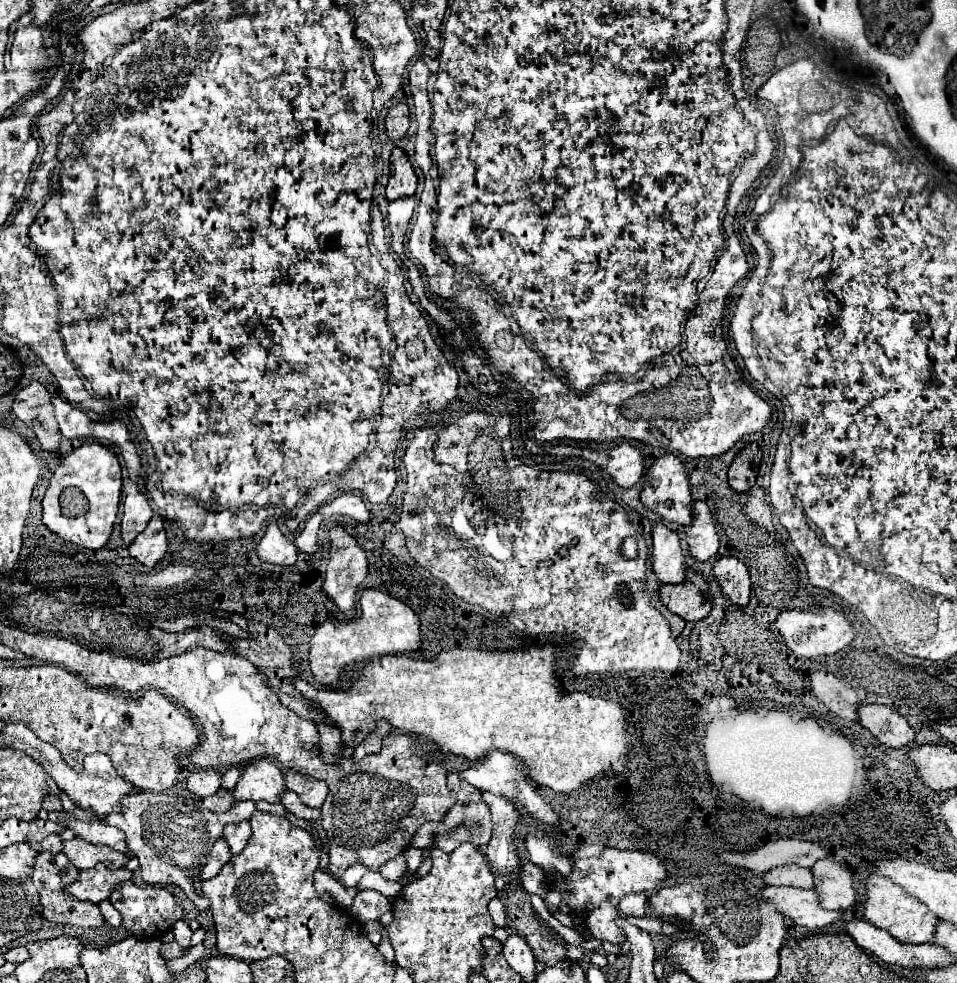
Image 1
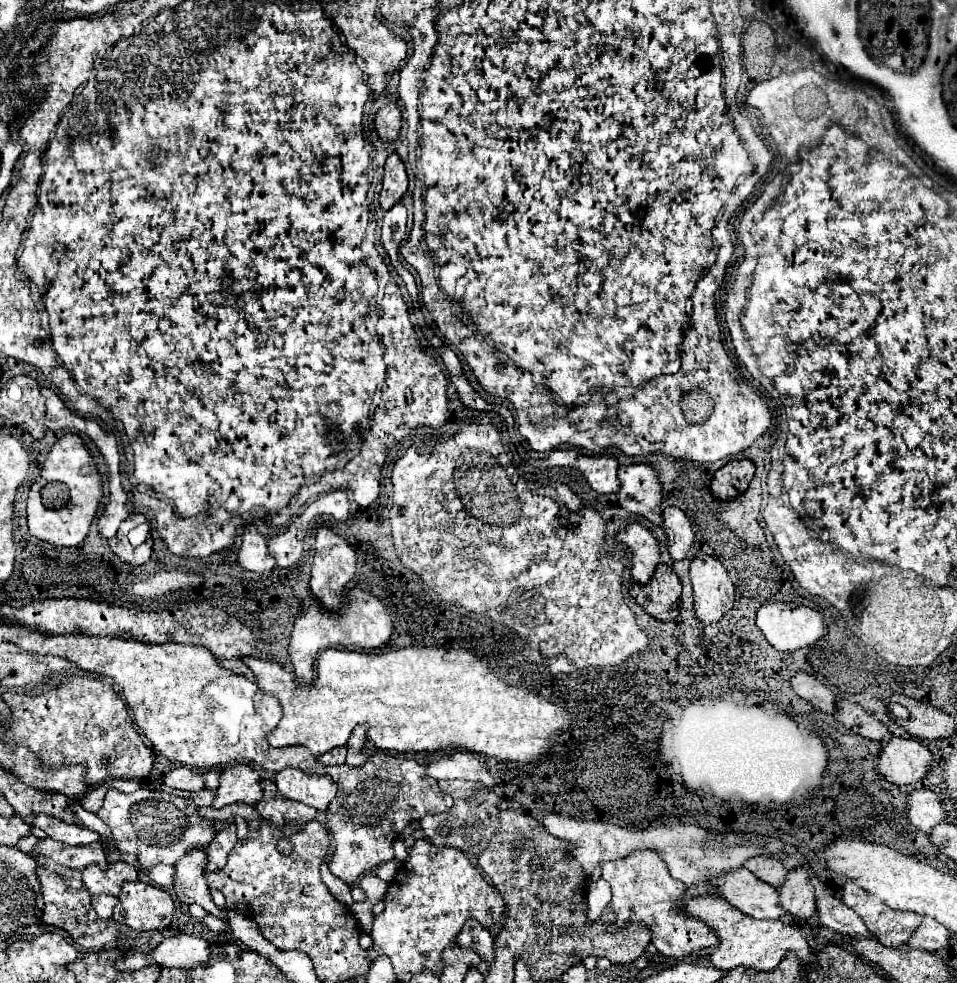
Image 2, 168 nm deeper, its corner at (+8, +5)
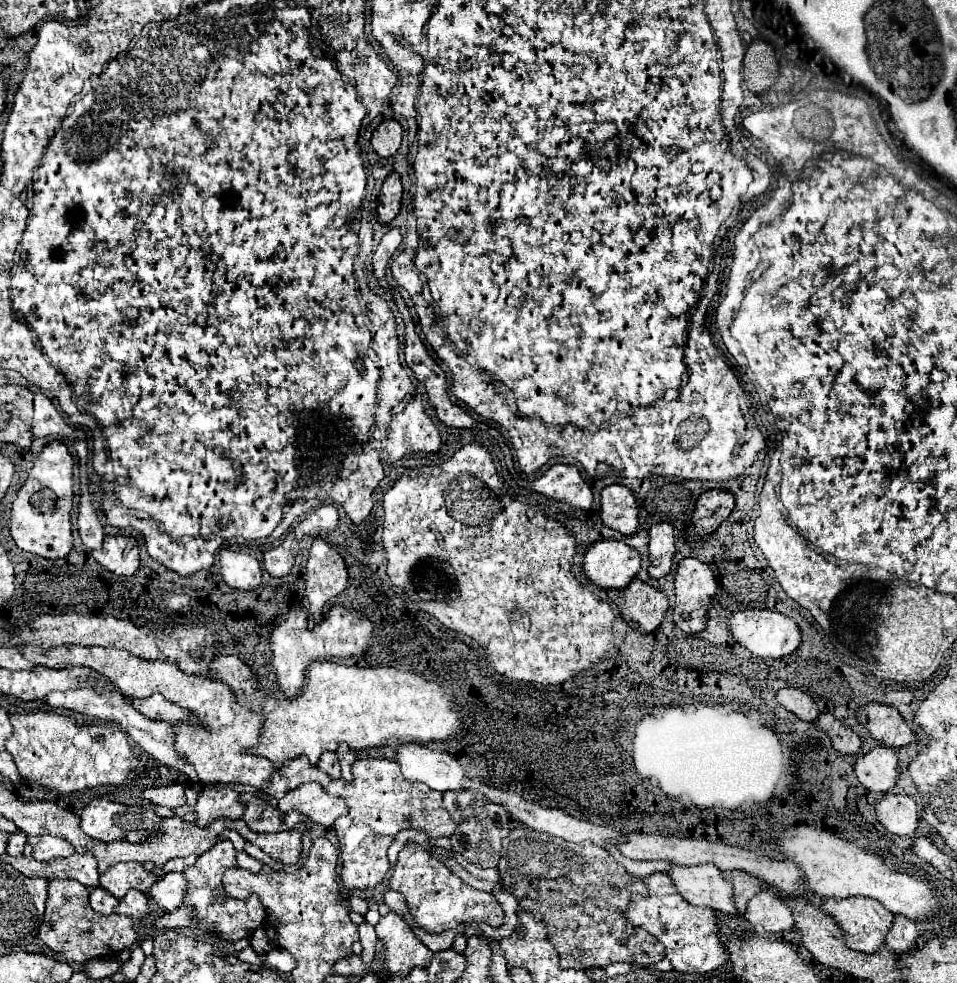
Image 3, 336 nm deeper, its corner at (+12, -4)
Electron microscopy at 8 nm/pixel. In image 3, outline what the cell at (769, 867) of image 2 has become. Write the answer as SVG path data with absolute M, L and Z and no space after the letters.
M734 870L734 872L722 872L722 878L728 880L732 884L734 890L734 906L736 912L742 916L746 912L746 904L748 900L758 894L758 878L742 872L742 870Z

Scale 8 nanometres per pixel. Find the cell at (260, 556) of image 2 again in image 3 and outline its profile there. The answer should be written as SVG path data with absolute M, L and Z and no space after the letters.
M220 550L220 574L222 580L236 590L254 590L262 582L260 564L256 558L244 552L234 550Z

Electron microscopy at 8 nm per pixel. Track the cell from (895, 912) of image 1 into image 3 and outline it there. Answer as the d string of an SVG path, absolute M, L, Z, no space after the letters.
M828 898L822 904L822 910L834 918L834 922L840 926L846 946L858 952L874 952L884 944L886 930L890 930L894 916L880 904L874 902L872 898Z

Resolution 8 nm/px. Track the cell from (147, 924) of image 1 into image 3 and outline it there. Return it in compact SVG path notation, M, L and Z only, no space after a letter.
M128 890L128 894L120 900L120 904L114 910L116 914L128 914L134 920L140 920L148 914L148 898L146 894L138 892L138 890Z

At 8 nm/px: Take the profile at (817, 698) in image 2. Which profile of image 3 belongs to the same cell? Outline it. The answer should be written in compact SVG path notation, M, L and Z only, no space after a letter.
M796 688L778 690L776 692L776 702L780 706L784 706L786 710L790 710L792 714L796 714L804 722L814 722L820 714L814 700L808 694L804 694L802 690L796 690Z

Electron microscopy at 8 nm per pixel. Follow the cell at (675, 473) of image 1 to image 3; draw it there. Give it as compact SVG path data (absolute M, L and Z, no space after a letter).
M612 484L600 494L600 520L604 526L618 530L622 536L632 536L638 528L636 498L626 486Z

